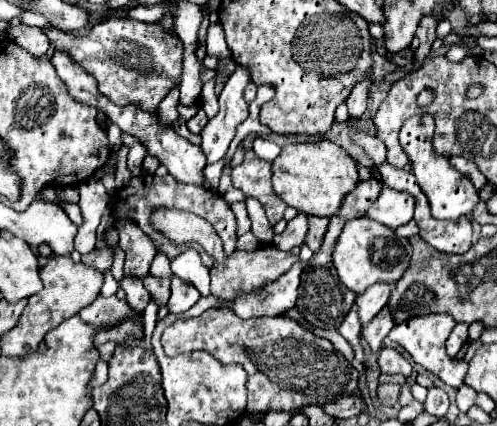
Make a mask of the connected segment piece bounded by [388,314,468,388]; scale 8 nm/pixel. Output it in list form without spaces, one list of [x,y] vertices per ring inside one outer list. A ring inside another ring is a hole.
[[[434,314],[434,316],[426,316],[426,318],[410,318],[408,322],[394,326],[392,332],[388,334],[388,338],[398,342],[412,356],[412,360],[416,364],[420,364],[426,370],[430,370],[432,374],[436,374],[444,384],[458,388],[458,386],[464,384],[468,362],[458,362],[456,358],[446,354],[444,342],[450,336],[450,330],[454,328],[454,324],[456,322],[452,318],[448,318],[448,314]]]

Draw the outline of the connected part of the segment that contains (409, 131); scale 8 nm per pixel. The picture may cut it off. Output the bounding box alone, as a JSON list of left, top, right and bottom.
[400,114,480,220]

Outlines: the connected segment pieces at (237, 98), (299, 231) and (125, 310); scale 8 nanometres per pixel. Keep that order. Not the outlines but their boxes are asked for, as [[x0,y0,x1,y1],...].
[[200,64,250,164],[272,212,308,252],[78,296,136,328]]

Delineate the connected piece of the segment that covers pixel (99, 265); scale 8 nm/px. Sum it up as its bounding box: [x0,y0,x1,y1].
[82,246,114,270]

